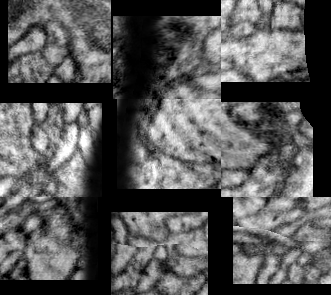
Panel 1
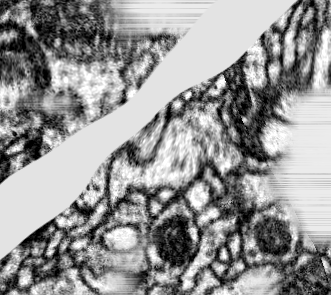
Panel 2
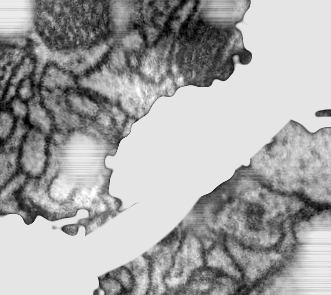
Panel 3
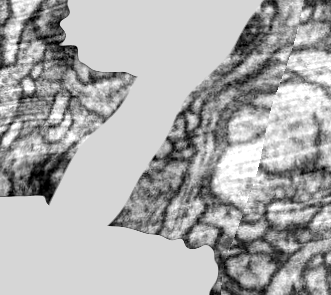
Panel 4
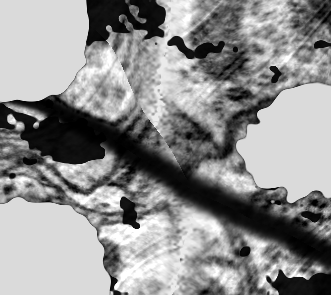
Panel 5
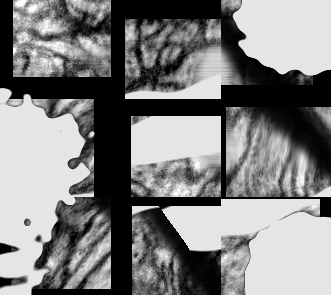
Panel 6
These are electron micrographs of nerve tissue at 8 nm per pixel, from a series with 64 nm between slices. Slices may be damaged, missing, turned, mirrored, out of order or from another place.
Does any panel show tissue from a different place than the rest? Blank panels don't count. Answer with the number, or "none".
5

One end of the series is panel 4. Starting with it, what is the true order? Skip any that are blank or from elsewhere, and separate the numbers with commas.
4, 1, 6, 3, 2

